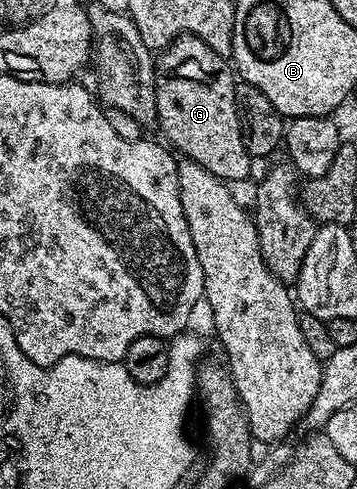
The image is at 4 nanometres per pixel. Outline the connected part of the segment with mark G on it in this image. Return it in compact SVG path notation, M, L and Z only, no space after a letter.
M180 35L159 52L155 65L156 123L163 138L185 160L200 163L214 177L232 185L246 178L253 160L242 141L236 108L238 79L229 60L214 53L197 35Z

